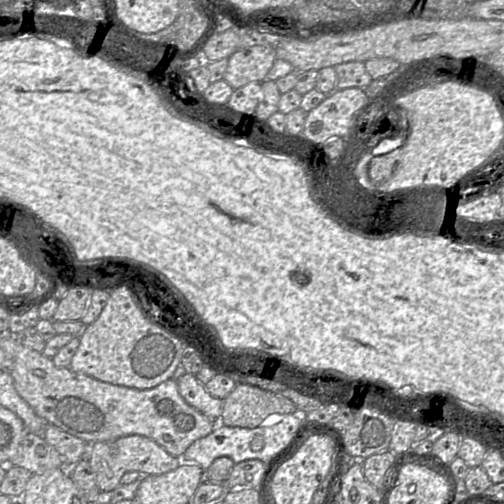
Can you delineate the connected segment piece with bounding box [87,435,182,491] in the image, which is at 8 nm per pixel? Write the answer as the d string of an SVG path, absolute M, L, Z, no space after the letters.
M128 435L114 441L100 441L89 444L87 459L96 474L100 491L113 491L120 485L121 477L130 471L142 475L161 475L181 465L181 458L172 456L154 440L141 435Z

